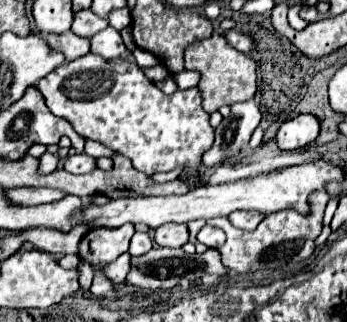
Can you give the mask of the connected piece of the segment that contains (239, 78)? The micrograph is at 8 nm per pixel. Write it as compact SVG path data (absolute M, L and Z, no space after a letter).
M213 31L209 39L197 41L185 49L185 69L197 71L201 75L197 89L203 95L203 109L207 113L217 111L223 105L247 101L257 91L257 63L249 55L233 49L225 35L217 31Z

